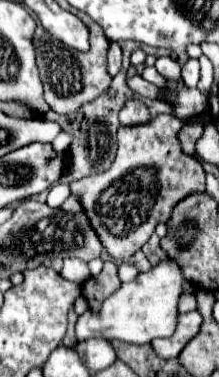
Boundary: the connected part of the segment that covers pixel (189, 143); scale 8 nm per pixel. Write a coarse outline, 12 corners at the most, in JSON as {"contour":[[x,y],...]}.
{"contour":[[187,125],[179,131],[181,149],[195,157],[195,143],[203,125]]}

